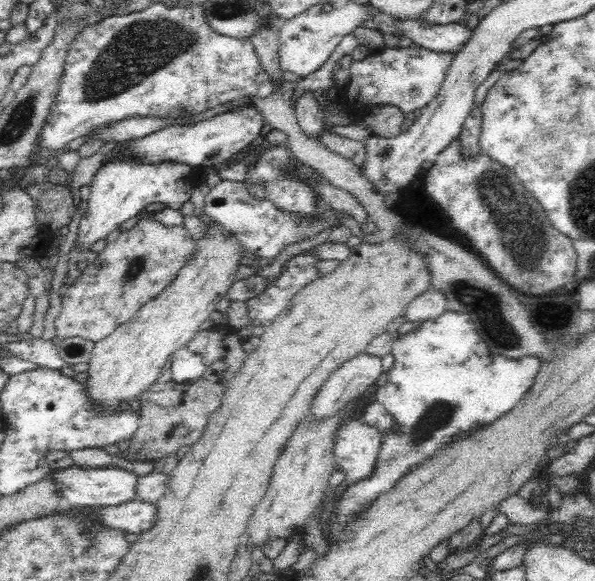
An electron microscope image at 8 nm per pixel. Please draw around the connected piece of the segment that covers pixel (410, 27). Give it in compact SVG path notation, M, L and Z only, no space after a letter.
M421 19L399 21L401 30L416 45L437 53L458 53L472 37L472 29L458 22L430 25Z

